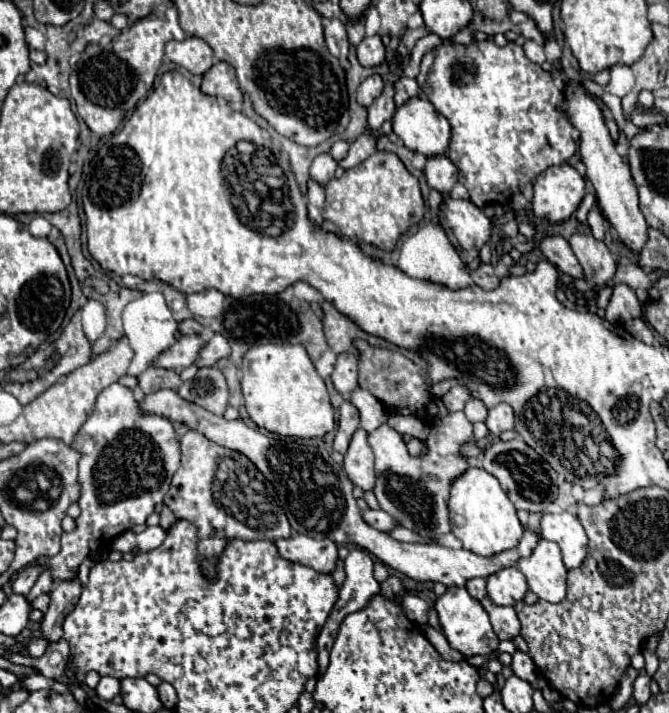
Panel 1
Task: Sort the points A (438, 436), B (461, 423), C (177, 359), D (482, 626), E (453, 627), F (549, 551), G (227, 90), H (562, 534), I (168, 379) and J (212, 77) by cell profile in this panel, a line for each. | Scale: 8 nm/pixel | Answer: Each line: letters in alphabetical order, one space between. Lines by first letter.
A B
C
D E
F
G J
H
I

